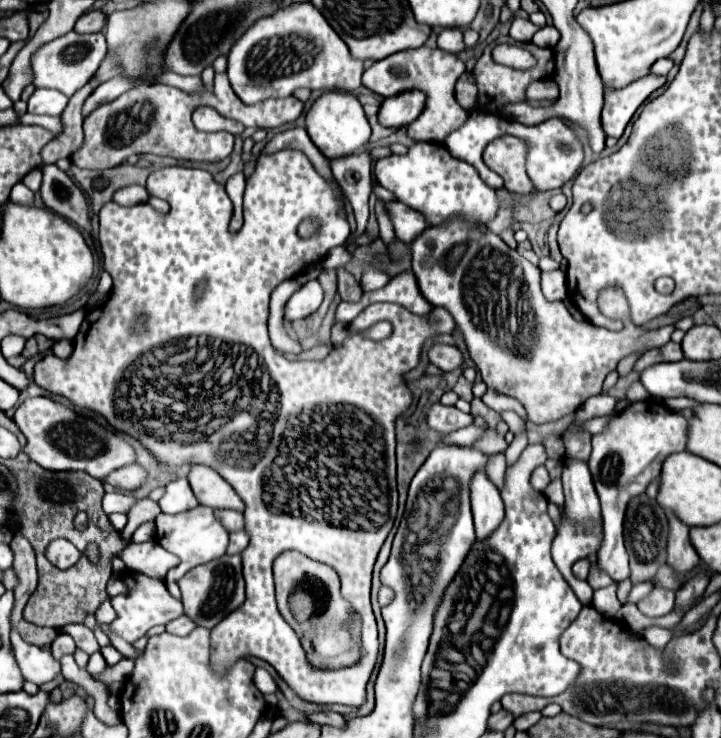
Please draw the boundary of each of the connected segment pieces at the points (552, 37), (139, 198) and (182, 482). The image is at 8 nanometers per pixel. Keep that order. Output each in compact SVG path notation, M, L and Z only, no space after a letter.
M554 26L540 28L540 30L534 34L532 42L534 42L536 46L548 46L548 48L554 48L554 46L558 44L558 30L556 30Z
M126 186L114 194L114 202L118 202L120 206L134 206L146 200L148 200L148 192L144 186Z
M186 478L172 480L166 484L166 494L160 498L160 508L164 514L178 514L184 510L192 510L198 506L198 500Z

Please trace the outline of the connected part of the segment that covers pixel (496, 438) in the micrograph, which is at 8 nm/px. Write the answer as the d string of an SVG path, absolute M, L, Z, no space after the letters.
M486 428L484 436L474 444L474 448L478 448L480 452L484 452L488 456L502 452L502 446L504 446L504 436L498 434L494 428Z

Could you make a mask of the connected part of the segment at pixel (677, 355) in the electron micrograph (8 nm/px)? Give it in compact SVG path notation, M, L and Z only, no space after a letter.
M668 342L668 344L660 346L660 348L652 348L652 350L648 350L640 360L636 361L632 370L642 372L644 368L648 368L648 366L652 366L652 364L656 364L656 362L672 362L672 360L682 360L682 358L684 358L684 356L682 356L682 348L680 348L680 344L676 344L676 342Z

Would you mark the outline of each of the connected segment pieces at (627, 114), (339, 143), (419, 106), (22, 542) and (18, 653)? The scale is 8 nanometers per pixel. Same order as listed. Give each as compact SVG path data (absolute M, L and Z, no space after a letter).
M648 74L626 88L604 88L604 108L602 108L602 126L606 136L620 138L626 124L638 110L638 106L660 86L664 86L666 76Z
M348 92L322 94L306 114L306 132L328 160L344 158L358 152L360 148L364 148L364 144L368 144L372 134L360 102Z
M406 90L382 102L378 120L382 126L390 128L408 126L422 114L424 106L426 106L426 94L422 90Z
M14 534L14 538L12 538L12 542L10 542L10 548L12 548L12 552L14 552L14 566L12 566L12 568L14 568L14 570L16 570L16 574L18 574L18 578L20 578L20 586L18 586L18 588L16 588L16 590L14 590L15 602L14 602L14 607L11 612L11 627L12 627L12 616L14 616L14 610L16 610L16 618L23 618L23 616L22 616L23 609L30 598L30 594L32 594L32 592L34 592L34 590L36 590L36 584L38 584L38 572L36 572L36 556L34 556L34 548L32 548L32 544L30 544L30 542L28 542L28 540L26 540L26 536L22 536L22 534Z
M16 630L10 632L10 642L22 675L34 684L44 684L60 676L60 660L50 650L25 642Z

